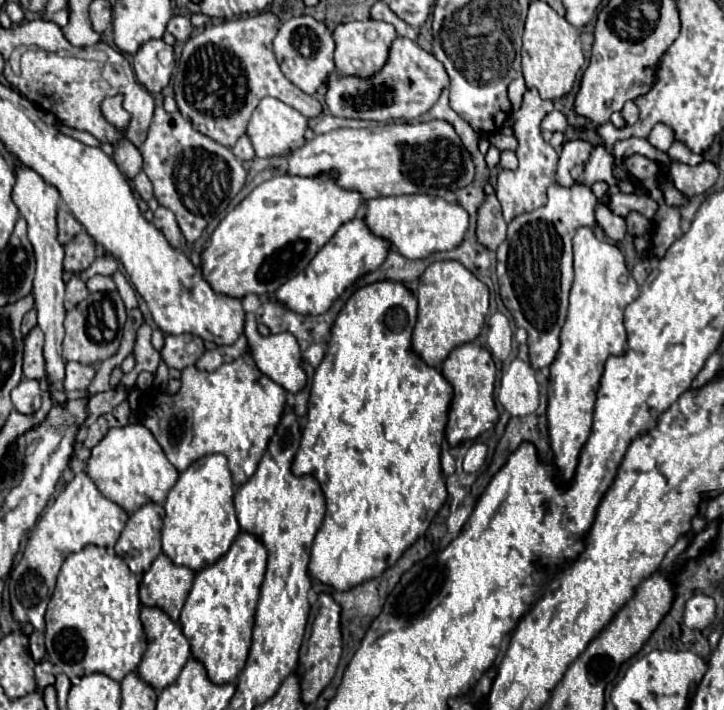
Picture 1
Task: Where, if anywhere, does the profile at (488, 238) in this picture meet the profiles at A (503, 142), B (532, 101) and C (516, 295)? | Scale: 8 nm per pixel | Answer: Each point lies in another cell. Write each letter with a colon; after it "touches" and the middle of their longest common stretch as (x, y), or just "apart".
A: apart
B: touches (500, 207)
C: touches (506, 231)

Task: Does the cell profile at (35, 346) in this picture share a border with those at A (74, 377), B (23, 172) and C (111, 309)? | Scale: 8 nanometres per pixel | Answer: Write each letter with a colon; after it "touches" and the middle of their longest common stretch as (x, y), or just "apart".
A: apart
B: touches (43, 351)
C: apart

